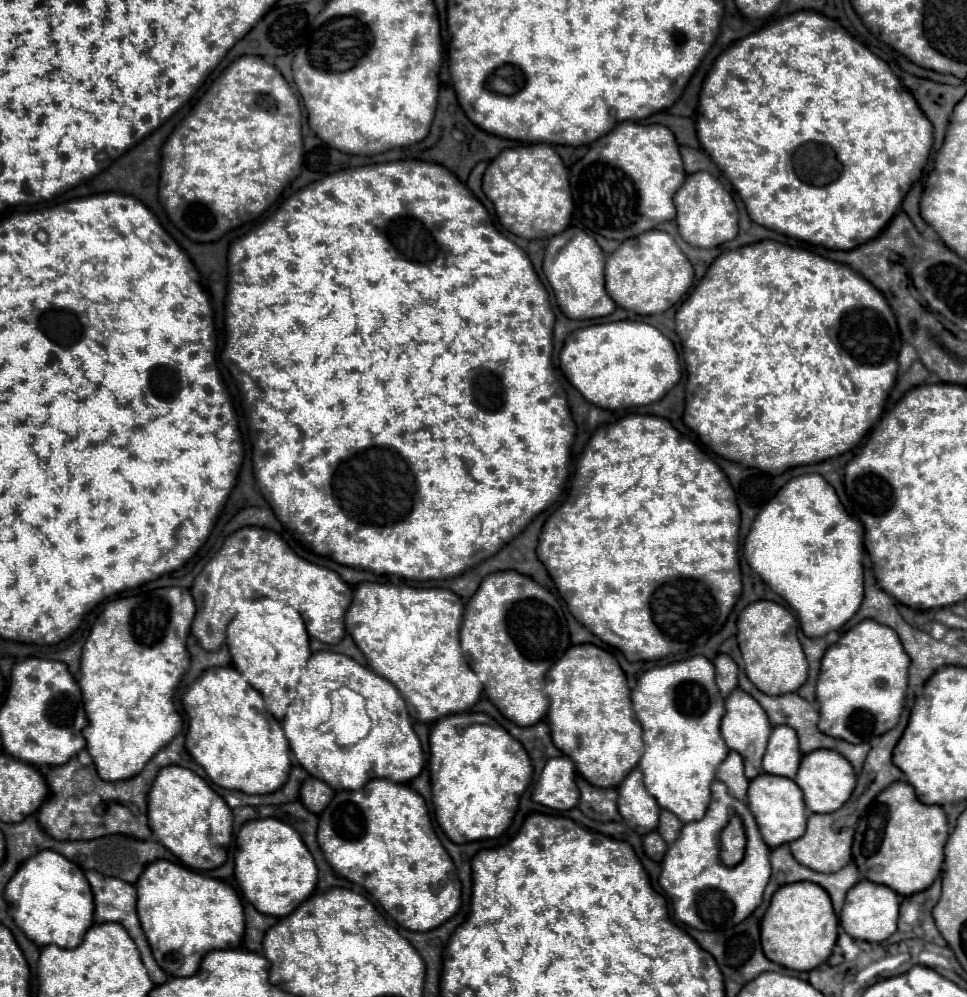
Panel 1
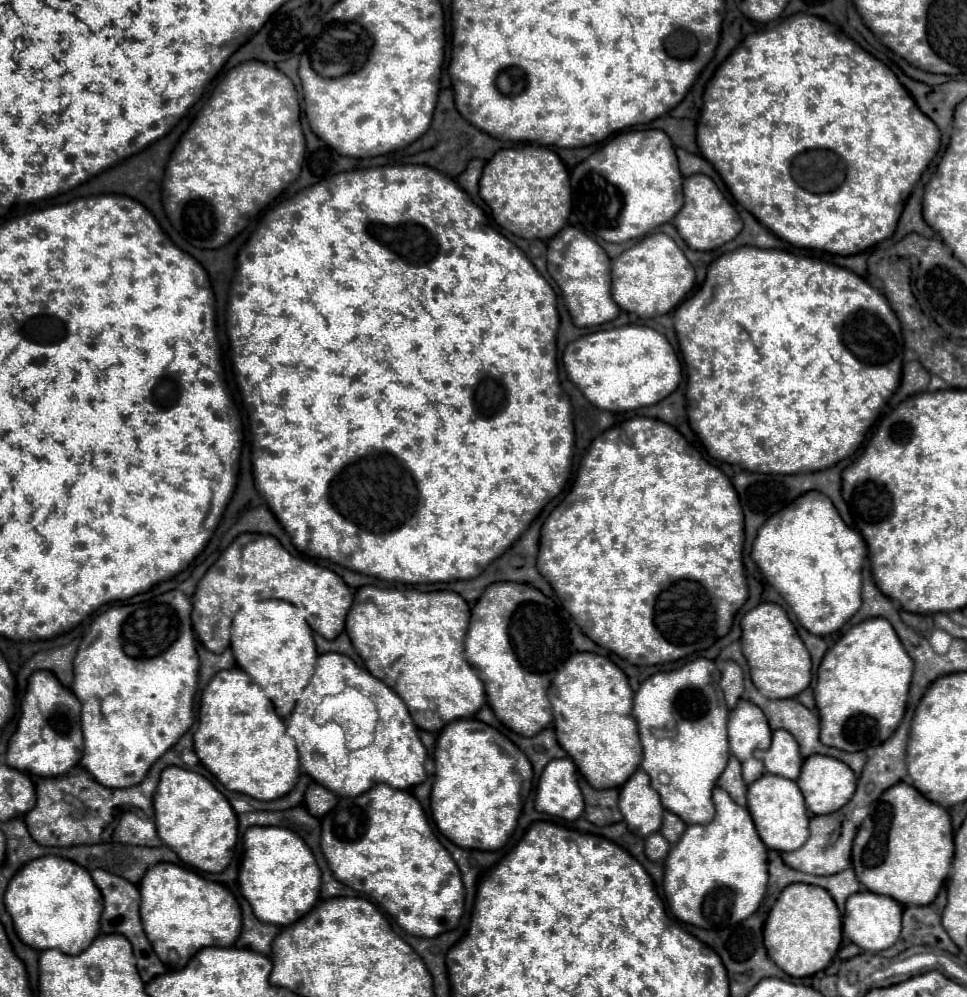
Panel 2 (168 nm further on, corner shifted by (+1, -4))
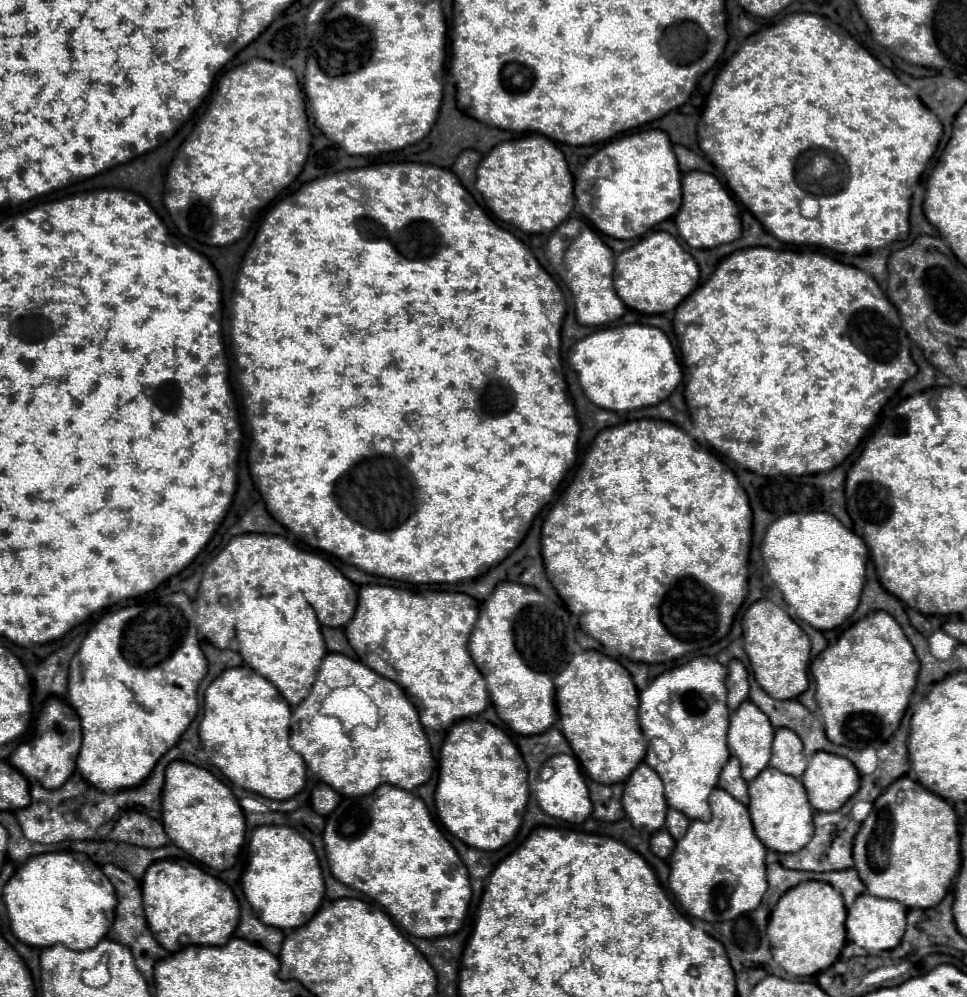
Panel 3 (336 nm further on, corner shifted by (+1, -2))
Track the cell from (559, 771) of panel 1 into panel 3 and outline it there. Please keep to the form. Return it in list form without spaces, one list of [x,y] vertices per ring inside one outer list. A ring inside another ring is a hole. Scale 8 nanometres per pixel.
[[[568,754],[552,756],[542,766],[534,792],[536,792],[536,800],[543,812],[554,818],[562,818],[568,823],[582,824],[592,812],[589,789],[580,772],[580,764],[574,756]]]

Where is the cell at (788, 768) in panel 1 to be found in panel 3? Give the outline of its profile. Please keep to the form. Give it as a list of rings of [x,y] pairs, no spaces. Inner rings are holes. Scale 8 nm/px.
[[[776,730],[774,732],[774,746],[772,746],[772,758],[770,766],[778,768],[784,774],[790,776],[802,776],[806,770],[806,756],[800,736],[794,730]]]

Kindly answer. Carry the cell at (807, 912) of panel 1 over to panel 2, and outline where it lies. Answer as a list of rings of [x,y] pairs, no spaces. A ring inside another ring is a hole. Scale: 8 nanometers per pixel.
[[[790,884],[774,902],[766,926],[764,946],[768,956],[778,968],[794,978],[812,976],[824,970],[836,954],[842,940],[840,912],[824,888],[812,888],[810,884]]]

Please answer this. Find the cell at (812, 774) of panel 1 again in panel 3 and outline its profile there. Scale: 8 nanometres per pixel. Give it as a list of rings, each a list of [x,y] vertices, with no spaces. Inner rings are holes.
[[[816,752],[808,760],[808,768],[802,774],[802,784],[808,792],[808,802],[816,810],[838,810],[860,786],[860,774],[856,766],[836,754]]]

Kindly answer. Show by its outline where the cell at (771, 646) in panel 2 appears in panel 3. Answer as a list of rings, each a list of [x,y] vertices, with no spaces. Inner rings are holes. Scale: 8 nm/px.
[[[758,600],[754,602],[744,614],[742,620],[744,650],[752,662],[754,668],[754,676],[756,682],[776,700],[788,700],[788,698],[796,698],[800,696],[806,688],[808,688],[808,665],[810,664],[810,640],[806,636],[806,632],[782,610],[778,608],[774,602],[770,600]]]

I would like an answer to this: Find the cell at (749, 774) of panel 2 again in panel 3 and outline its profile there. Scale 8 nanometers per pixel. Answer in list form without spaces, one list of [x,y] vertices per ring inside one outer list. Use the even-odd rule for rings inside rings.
[[[744,700],[730,716],[728,746],[740,758],[746,780],[756,778],[768,764],[772,754],[774,726],[768,716],[750,700]]]

